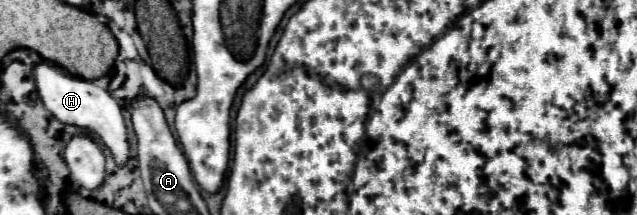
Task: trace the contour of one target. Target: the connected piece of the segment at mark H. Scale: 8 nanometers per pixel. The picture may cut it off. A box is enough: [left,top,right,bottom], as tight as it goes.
[33,61,129,165]

